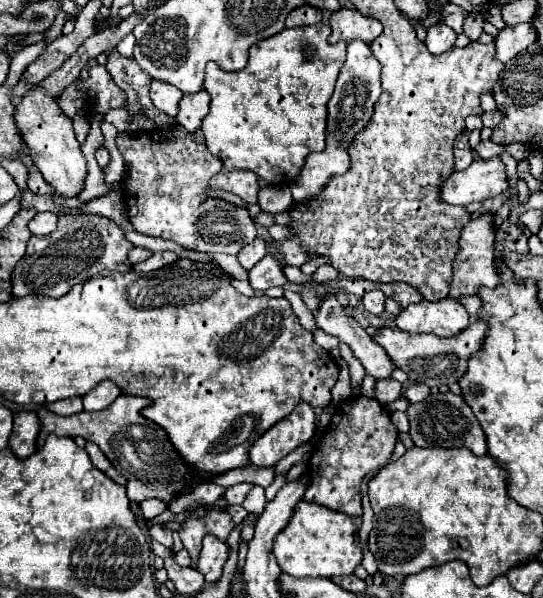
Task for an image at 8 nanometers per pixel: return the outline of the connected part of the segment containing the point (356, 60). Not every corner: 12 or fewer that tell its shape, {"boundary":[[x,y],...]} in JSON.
{"boundary":[[362,40],[328,102],[326,150],[308,156],[290,192],[316,196],[350,168],[348,144],[380,98],[380,62]]}

